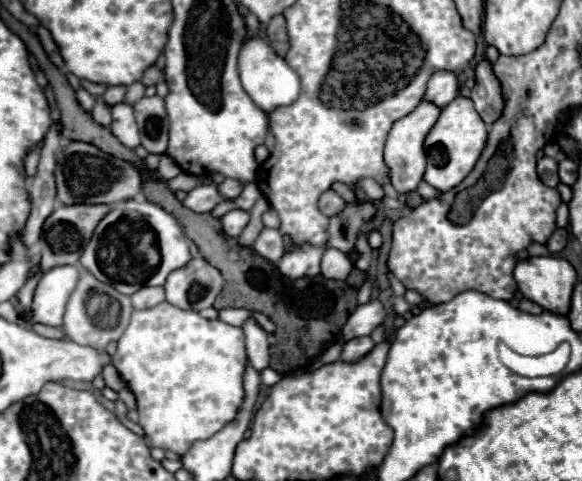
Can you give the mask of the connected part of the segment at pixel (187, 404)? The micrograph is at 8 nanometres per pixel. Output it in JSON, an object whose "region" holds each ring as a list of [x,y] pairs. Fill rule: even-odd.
{"region":[[[166,301],[152,307],[134,311],[128,329],[118,341],[118,349],[112,357],[112,365],[118,369],[124,383],[130,387],[138,401],[140,427],[150,439],[152,447],[168,449],[180,457],[190,449],[194,441],[210,439],[224,425],[234,421],[244,401],[244,365],[246,345],[240,327],[222,323],[220,319],[204,319],[196,311],[184,311]]]}

